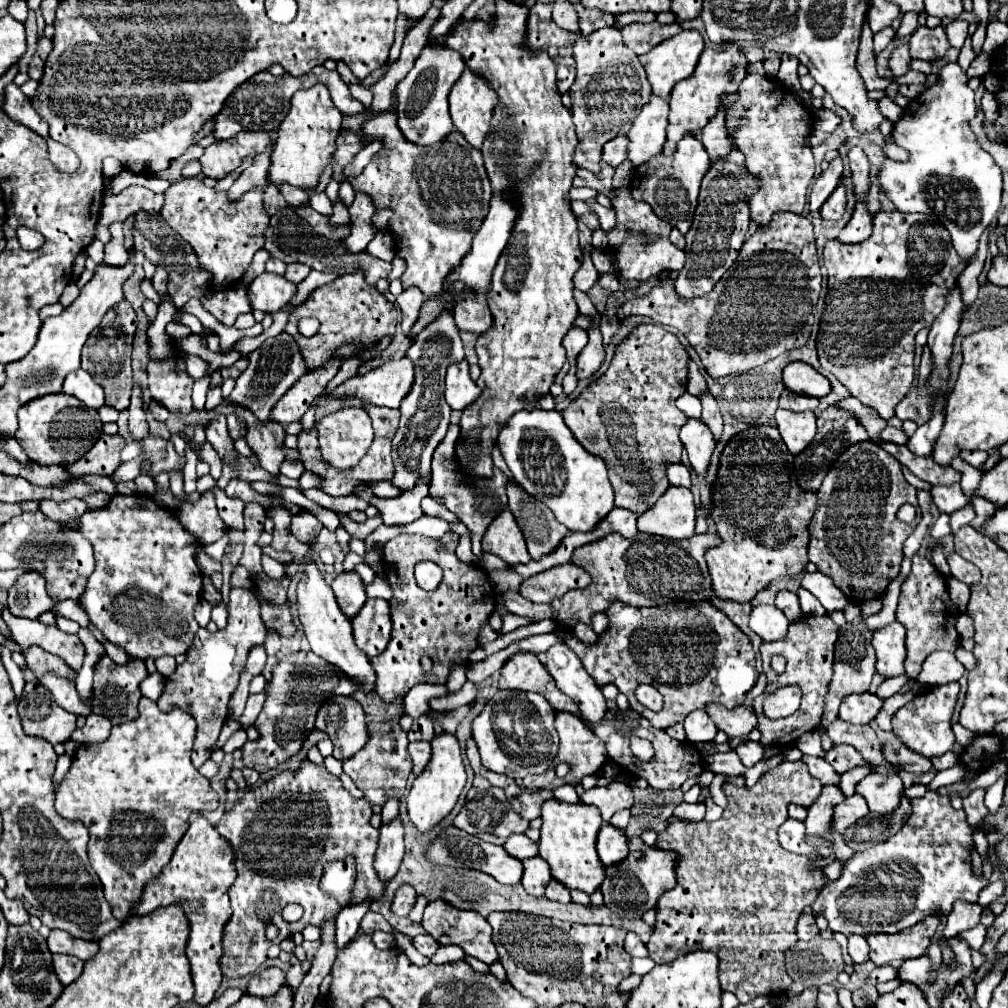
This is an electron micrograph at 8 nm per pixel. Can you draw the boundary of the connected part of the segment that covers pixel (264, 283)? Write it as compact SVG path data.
M269 272L257 276L247 288L251 310L263 310L263 312L281 310L293 298L293 294L295 294L293 282L289 282L285 276Z

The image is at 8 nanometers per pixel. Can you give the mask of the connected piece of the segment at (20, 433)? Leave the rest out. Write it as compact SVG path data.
M47 394L19 408L19 430L15 432L15 438L33 462L41 466L51 466L75 462L91 450L93 442L97 442L101 434L103 422L97 410L91 410L89 406L73 400L73 396L67 394Z

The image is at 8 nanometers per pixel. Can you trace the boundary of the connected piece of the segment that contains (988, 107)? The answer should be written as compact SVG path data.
M985 92L983 96L981 96L981 110L985 112L985 132L987 132L987 136L989 136L989 140L995 140L997 138L997 134L993 132L993 120L999 116L997 114L997 102L995 102L995 96L991 94L991 92Z

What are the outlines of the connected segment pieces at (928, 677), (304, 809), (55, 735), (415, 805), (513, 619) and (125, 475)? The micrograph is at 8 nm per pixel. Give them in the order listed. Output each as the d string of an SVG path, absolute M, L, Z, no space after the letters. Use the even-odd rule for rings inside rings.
M933 652L925 664L921 674L917 676L917 682L925 686L937 686L937 684L949 684L963 676L965 666L955 658L951 652Z
M303 760L303 766L297 772L279 772L275 778L267 780L259 788L247 790L243 798L237 800L227 814L223 814L223 818L215 824L215 830L221 836L225 836L225 840L231 842L237 860L237 878L229 888L233 914L223 928L223 956L221 956L223 976L239 978L253 974L267 960L267 950L273 944L265 938L265 926L269 922L277 924L279 928L279 936L275 940L275 944L279 944L283 938L291 936L293 932L301 932L307 924L321 926L325 914L333 914L333 910L337 910L337 902L333 902L333 898L329 898L319 890L319 878L323 874L323 866L329 860L341 860L349 854L353 854L356 859L357 878L349 904L361 902L365 899L365 894L369 894L369 898L373 900L377 900L383 894L385 884L379 880L373 868L379 830L375 830L369 824L371 814L373 814L371 804L365 798L355 800L341 786L341 780L337 776L329 774L323 764L315 764L311 760ZM289 902L303 906L305 914L299 922L289 924L283 920L281 910Z
M37 690L37 696L33 694L21 698L19 716L25 734L45 738L51 744L67 742L71 738L71 732L75 730L77 718L75 714L61 710L61 706L57 706L45 690Z
M449 732L435 734L431 740L431 760L427 768L413 780L413 786L407 796L409 818L419 828L419 832L427 832L431 826L441 822L453 810L463 786L465 786L465 766L459 740Z
M507 614L507 616L503 616L503 626L501 626L501 630L499 630L499 634L505 634L505 632L511 632L511 630L515 630L515 628L519 628L519 626L527 626L529 624L529 618L523 618L523 616L517 616L517 614Z
M139 456L139 458L135 458L135 460L131 460L131 462L125 462L125 464L121 464L115 472L113 472L113 482L127 482L127 480L135 480L139 474L141 474L141 462L145 460L145 458L149 458L149 456Z

